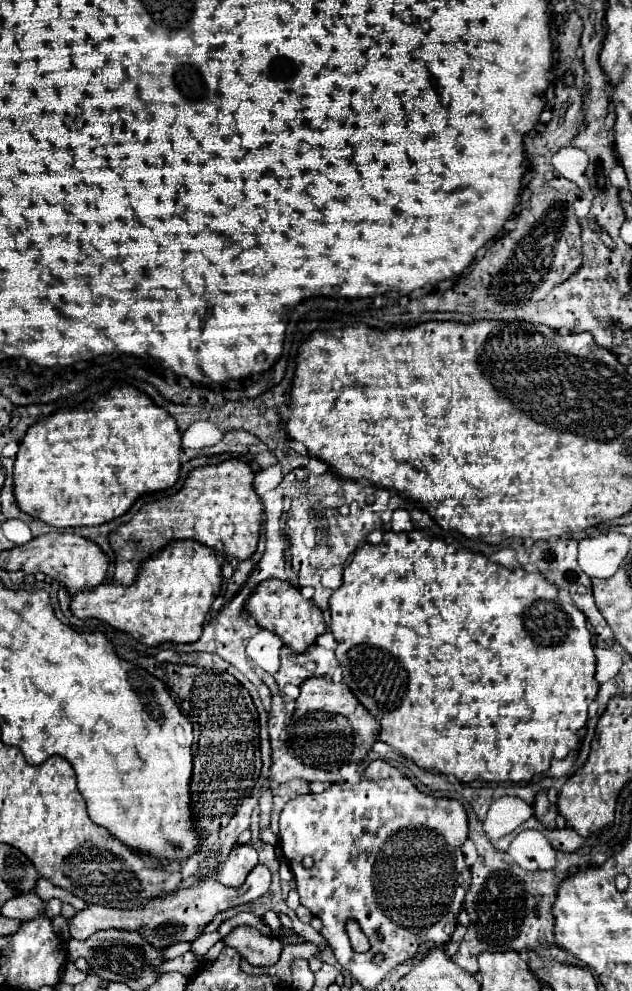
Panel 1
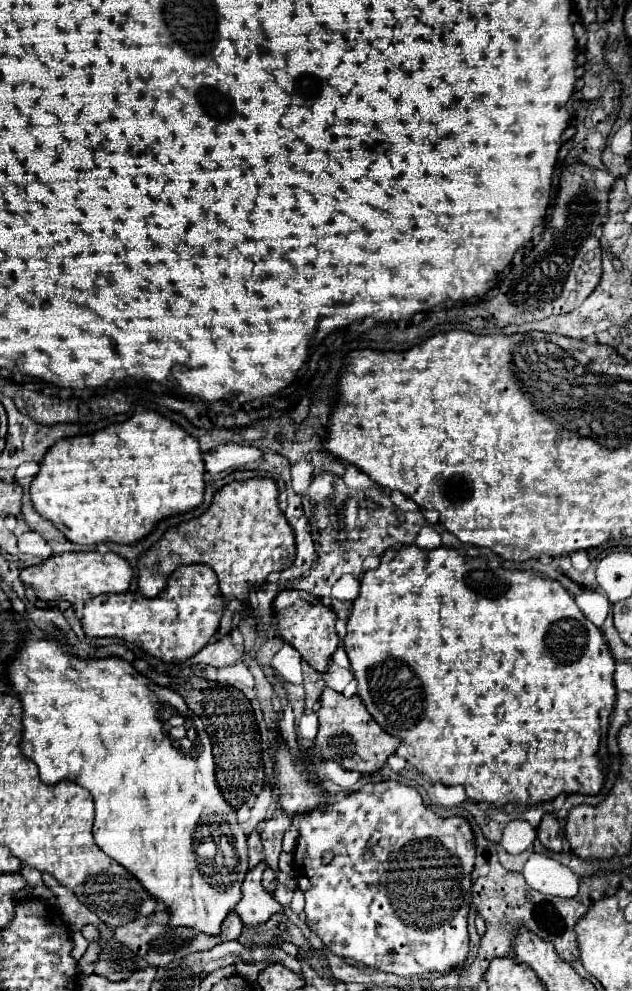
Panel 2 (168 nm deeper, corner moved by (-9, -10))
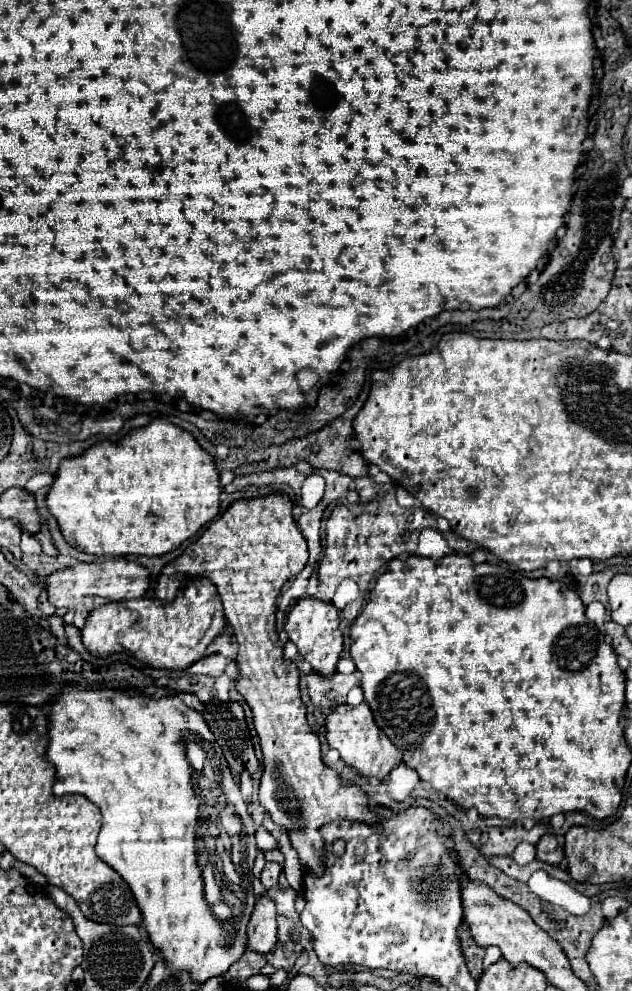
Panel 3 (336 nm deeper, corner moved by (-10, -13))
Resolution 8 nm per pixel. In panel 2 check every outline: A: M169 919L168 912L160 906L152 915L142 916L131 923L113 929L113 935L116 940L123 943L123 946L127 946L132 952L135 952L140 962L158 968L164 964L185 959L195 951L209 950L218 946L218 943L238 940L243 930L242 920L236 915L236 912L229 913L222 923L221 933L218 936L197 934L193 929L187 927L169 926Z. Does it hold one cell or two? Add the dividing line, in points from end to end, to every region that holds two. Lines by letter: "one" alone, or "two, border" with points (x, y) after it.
A: one

